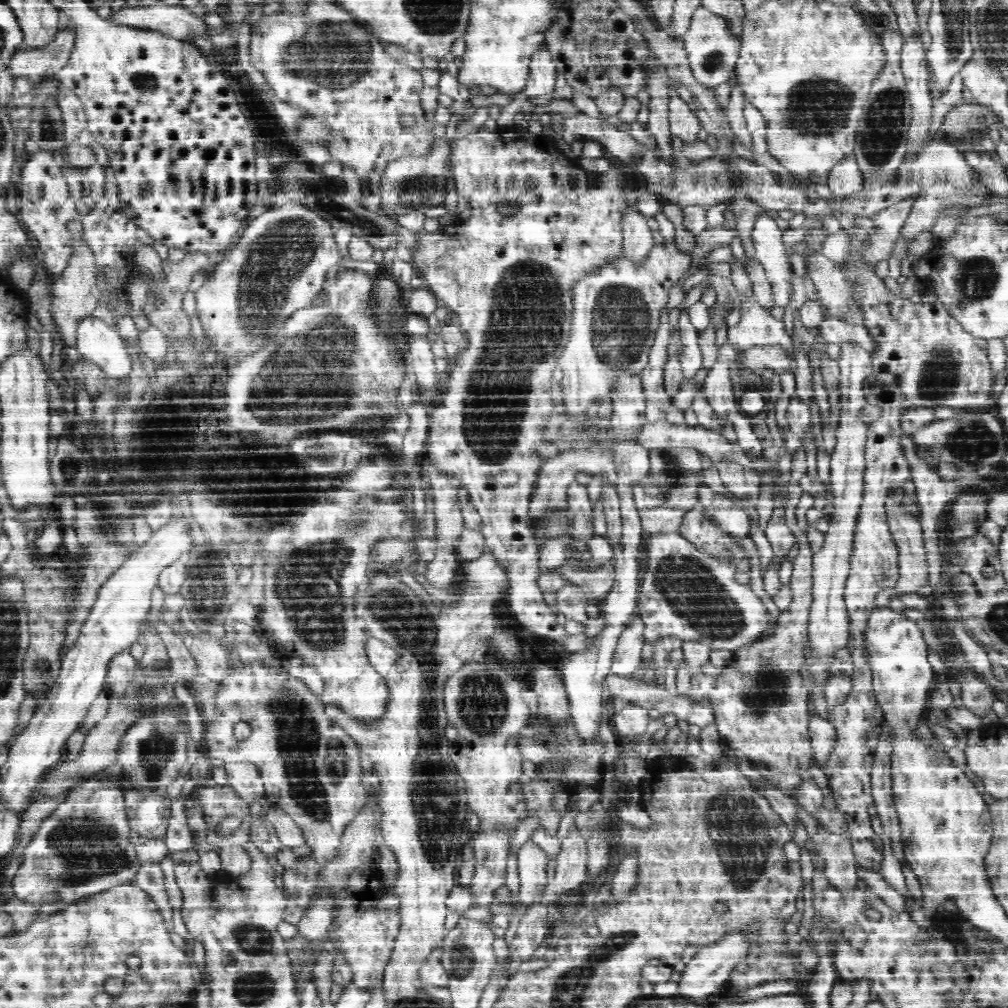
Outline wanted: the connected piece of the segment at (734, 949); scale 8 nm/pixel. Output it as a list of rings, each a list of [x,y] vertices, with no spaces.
[[[726,938],[714,946],[704,946],[684,968],[678,980],[678,994],[714,994],[728,980],[734,962],[746,954],[742,938]]]

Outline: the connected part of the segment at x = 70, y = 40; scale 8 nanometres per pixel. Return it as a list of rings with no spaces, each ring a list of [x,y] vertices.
[[[73,25],[60,29],[54,37],[54,42],[48,43],[44,48],[18,54],[18,58],[14,58],[10,68],[18,77],[20,74],[26,74],[26,77],[34,74],[39,76],[50,68],[58,72],[70,58],[70,51],[75,47],[76,37],[77,32]]]

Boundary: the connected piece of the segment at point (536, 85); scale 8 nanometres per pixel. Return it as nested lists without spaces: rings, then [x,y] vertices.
[[[550,53],[536,54],[534,66],[530,66],[530,76],[528,76],[528,82],[523,91],[529,97],[544,96],[544,94],[554,92],[556,74],[557,70],[550,58]]]

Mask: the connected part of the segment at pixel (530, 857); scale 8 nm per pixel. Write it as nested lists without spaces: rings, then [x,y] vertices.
[[[533,837],[522,844],[517,853],[518,875],[520,879],[520,897],[529,907],[547,884],[546,864],[548,853]]]

